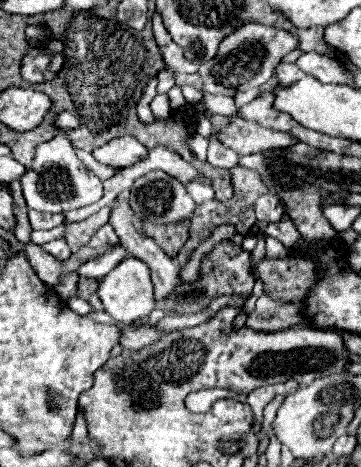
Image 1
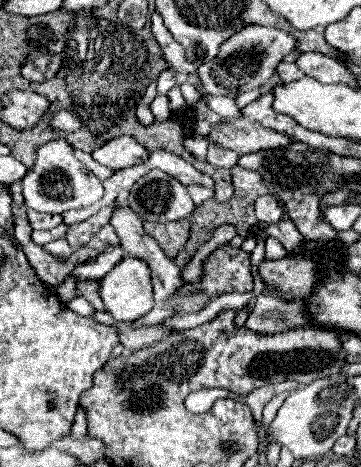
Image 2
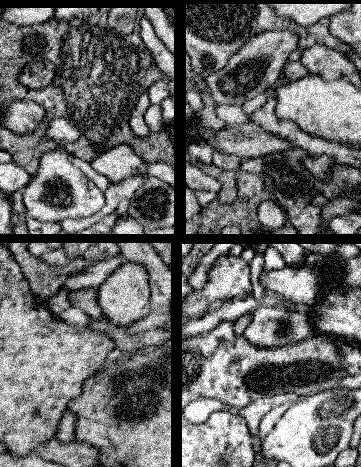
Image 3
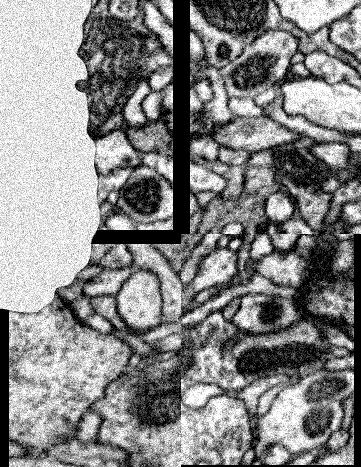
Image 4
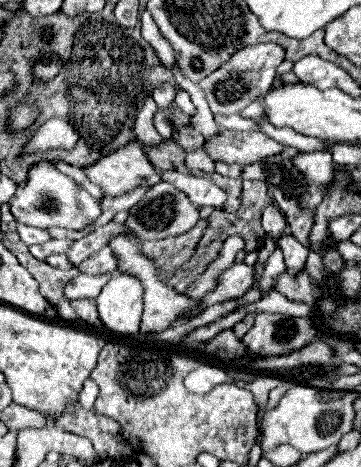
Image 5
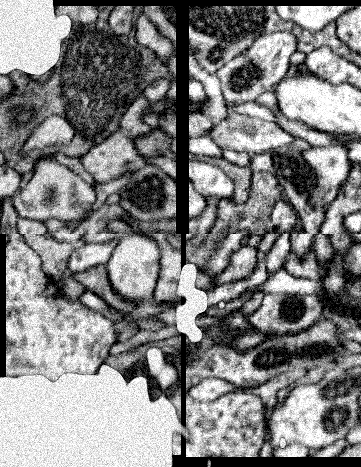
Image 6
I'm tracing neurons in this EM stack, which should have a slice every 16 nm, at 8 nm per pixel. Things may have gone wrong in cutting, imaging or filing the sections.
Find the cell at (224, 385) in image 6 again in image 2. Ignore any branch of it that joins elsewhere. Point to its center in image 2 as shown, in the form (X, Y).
(203, 400)

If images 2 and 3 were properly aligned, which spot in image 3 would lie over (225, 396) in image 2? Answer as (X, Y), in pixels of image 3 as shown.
(221, 408)

